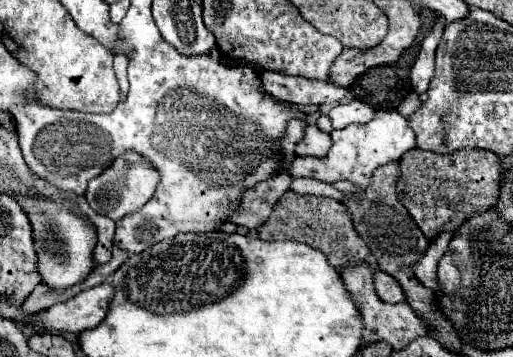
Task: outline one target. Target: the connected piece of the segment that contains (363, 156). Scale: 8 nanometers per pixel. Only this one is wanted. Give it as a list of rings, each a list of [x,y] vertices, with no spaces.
[[[380,110],[376,112],[376,118],[366,124],[352,124],[341,130],[333,130],[331,138],[332,148],[326,158],[296,158],[290,168],[290,176],[306,176],[326,184],[334,184],[336,180],[352,180],[364,188],[368,186],[374,168],[392,160],[400,160],[404,152],[416,148],[416,136],[408,126],[408,120],[396,110]]]

